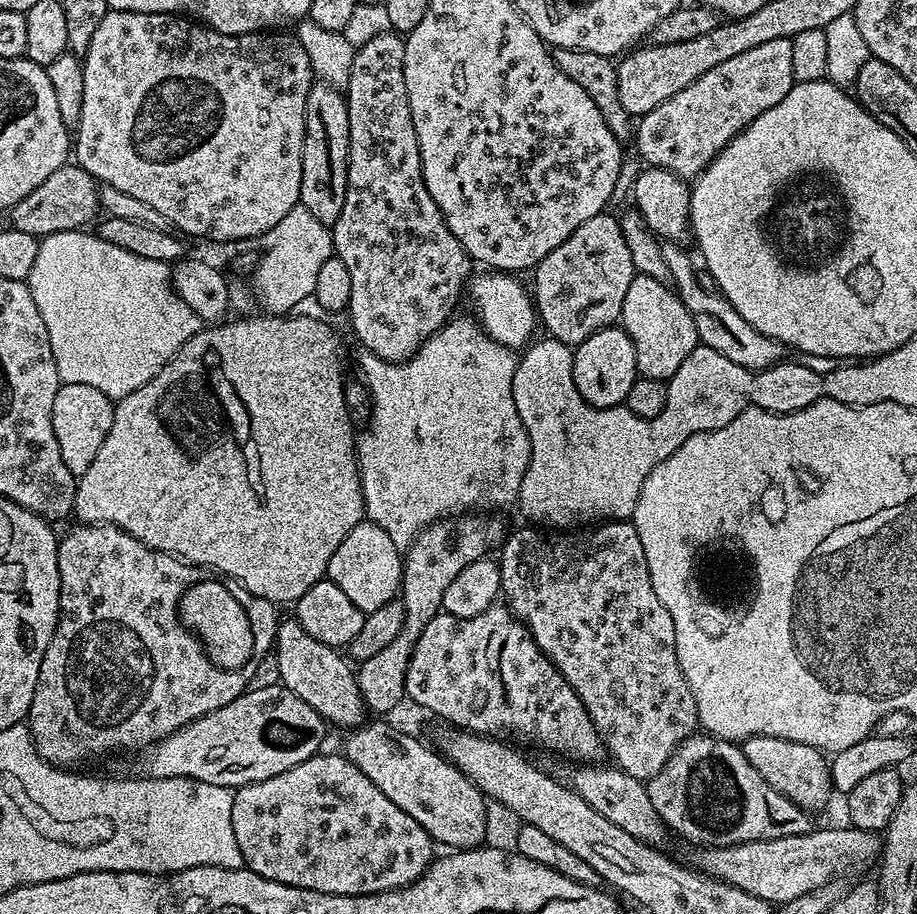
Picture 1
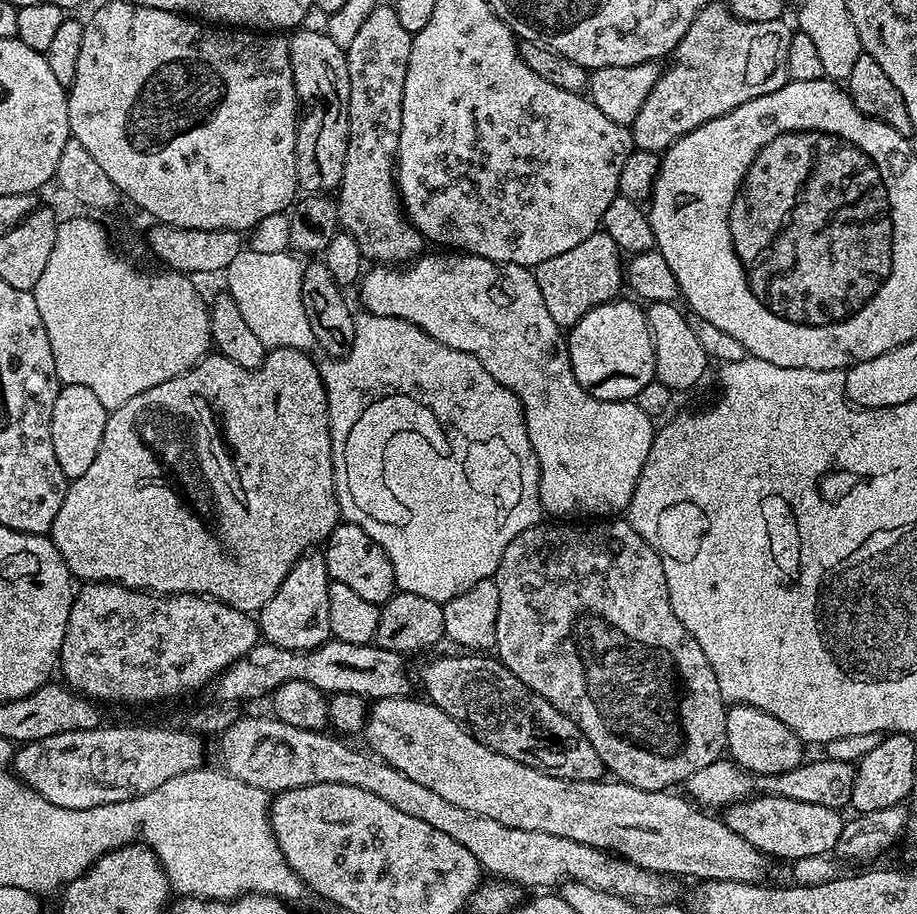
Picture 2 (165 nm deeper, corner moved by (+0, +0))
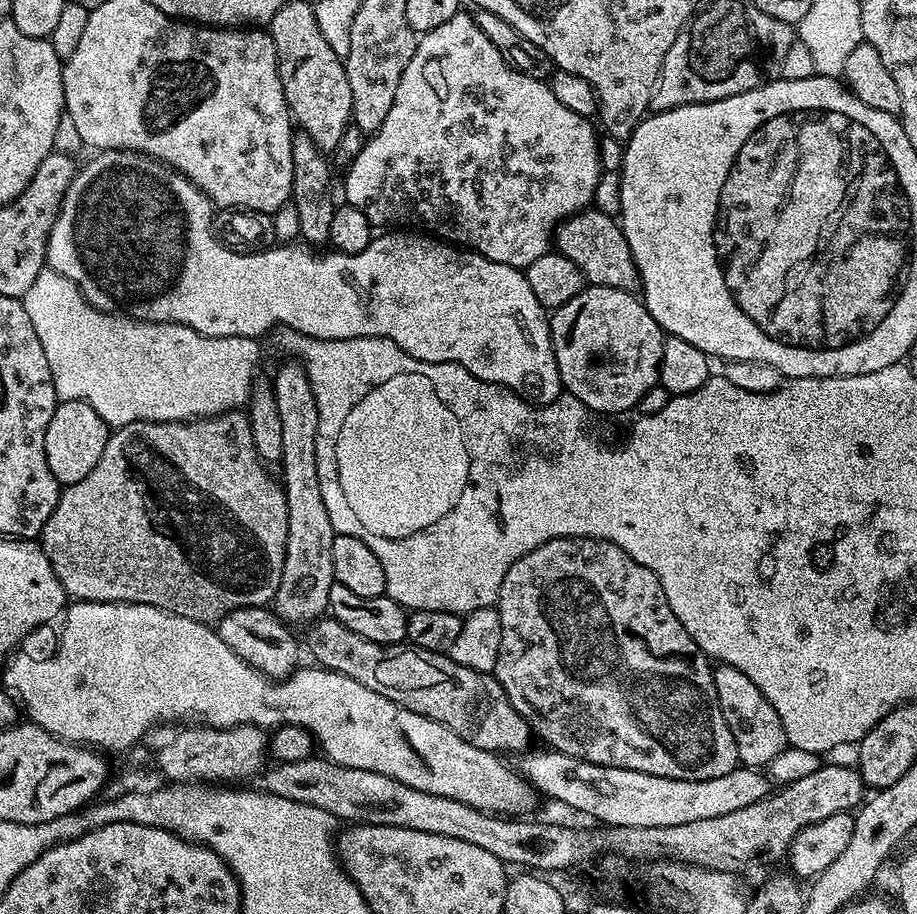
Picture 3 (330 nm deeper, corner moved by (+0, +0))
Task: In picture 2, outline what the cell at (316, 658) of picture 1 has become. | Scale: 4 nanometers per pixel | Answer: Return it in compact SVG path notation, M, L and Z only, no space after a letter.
M323 551L305 552L292 567L290 574L286 574L274 598L270 598L270 602L266 602L266 606L260 609L259 635L269 644L295 652L310 652L313 648L322 647L332 636L328 601L329 583L330 577Z

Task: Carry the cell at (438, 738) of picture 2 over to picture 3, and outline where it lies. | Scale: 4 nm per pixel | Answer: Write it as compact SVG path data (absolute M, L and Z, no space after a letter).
M77 600L67 605L63 620L64 629L60 632L56 653L45 660L13 655L3 665L3 687L15 697L31 723L69 744L91 746L97 750L128 750L143 741L143 736L163 720L184 720L180 722L195 722L209 728L255 724L265 730L293 724L305 728L319 751L335 764L374 770L398 782L406 782L406 786L414 786L414 790L454 798L505 818L524 818L535 813L532 811L538 799L536 788L515 767L508 765L507 768L497 753L470 746L470 742L458 738L458 734L442 726L442 722L414 714L414 710L398 706L390 698L340 672L319 666L301 666L285 680L270 680L238 658L238 654L222 642L215 627L145 604Z

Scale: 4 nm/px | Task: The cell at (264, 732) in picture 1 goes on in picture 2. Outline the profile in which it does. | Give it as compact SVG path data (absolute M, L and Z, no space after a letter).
M101 726L21 743L14 752L14 771L23 783L42 794L46 802L66 810L86 810L99 804L126 802L150 794L150 790L158 790L162 782L201 767L205 763L204 744L197 733L180 726Z

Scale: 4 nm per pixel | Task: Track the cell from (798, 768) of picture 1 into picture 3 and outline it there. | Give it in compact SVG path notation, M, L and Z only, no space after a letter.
M720 664L713 671L714 686L718 694L718 702L722 710L722 718L726 718L726 726L730 726L730 734L734 734L734 742L738 746L740 764L750 767L763 769L782 750L789 747L788 730L782 726L782 718L778 718L778 710L766 702L762 690L729 664Z

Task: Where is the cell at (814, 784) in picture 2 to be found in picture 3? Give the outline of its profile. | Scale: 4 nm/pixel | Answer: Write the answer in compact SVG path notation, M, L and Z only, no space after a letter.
M528 750L515 761L514 767L544 797L549 796L584 816L593 816L601 820L601 825L613 828L653 828L654 826L683 826L686 822L699 822L702 818L718 818L721 814L730 814L734 810L742 810L746 806L766 798L770 791L770 780L759 768L738 766L730 770L730 774L722 774L722 778L706 778L705 780L679 780L678 778L662 778L658 774L646 774L642 770L626 770L614 766L602 766L594 762L586 762L582 758L574 758L565 752Z

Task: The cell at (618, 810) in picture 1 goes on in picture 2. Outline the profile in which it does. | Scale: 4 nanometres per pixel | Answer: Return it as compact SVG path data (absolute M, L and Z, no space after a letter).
M488 654L456 655L460 656L440 656L430 661L420 672L420 684L430 703L457 720L474 739L554 778L586 782L605 775L602 758L590 746L590 738L546 698L526 687L499 659Z

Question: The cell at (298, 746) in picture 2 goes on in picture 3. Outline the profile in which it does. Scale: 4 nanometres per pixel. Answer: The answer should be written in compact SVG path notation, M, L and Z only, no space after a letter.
M242 724L234 728L184 726L155 753L154 764L159 775L168 782L216 782L212 780L244 780L265 767L270 740L265 729L255 724Z

